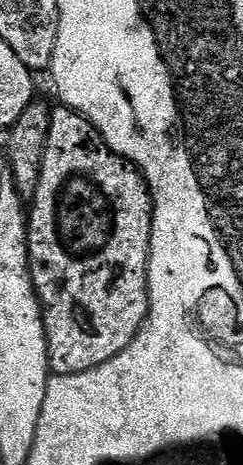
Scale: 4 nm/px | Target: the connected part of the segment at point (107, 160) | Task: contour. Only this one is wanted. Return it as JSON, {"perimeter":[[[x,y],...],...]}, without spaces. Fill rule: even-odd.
{"perimeter":[[[55,108],[50,114],[50,130],[46,133],[46,148],[42,151],[42,171],[34,196],[28,205],[28,252],[30,254],[30,280],[38,294],[42,306],[42,322],[46,332],[46,350],[50,368],[57,375],[76,375],[108,363],[120,351],[132,343],[132,339],[142,330],[142,324],[150,314],[150,285],[146,281],[146,270],[150,267],[150,236],[154,222],[154,201],[150,198],[150,187],[142,177],[142,172],[130,161],[116,155],[104,143],[94,124],[87,117],[80,116],[75,109]]]}

